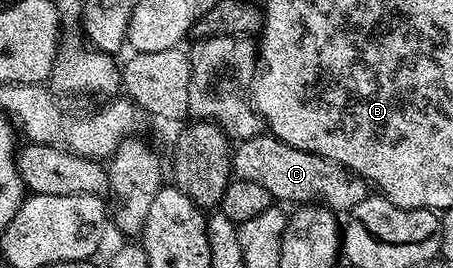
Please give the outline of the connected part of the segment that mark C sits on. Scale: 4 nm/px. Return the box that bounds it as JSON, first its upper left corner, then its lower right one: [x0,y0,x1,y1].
[231,132,369,212]

